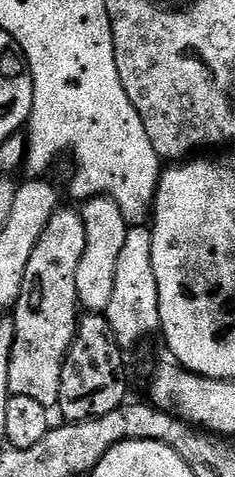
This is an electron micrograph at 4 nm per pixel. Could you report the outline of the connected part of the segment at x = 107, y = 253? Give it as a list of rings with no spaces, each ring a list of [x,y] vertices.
[[[107,196],[87,199],[80,215],[86,224],[86,252],[82,252],[82,260],[78,264],[78,300],[85,311],[104,312],[110,304],[110,296],[114,296],[114,272],[130,227],[118,204]]]

